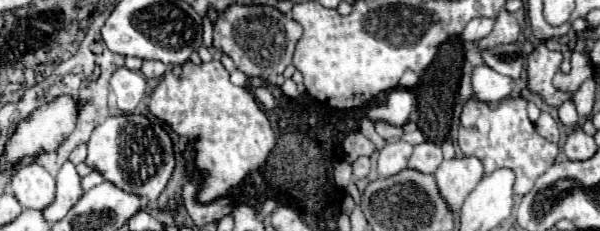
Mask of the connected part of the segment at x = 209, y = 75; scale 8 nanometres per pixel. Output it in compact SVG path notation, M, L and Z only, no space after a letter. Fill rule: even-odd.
M187 60L173 66L159 80L147 108L179 136L193 142L195 166L207 172L207 178L201 182L197 192L197 200L201 204L227 196L229 190L239 186L247 174L259 170L277 142L269 118L261 112L253 94L247 88L231 84L229 72L219 60L203 64Z

